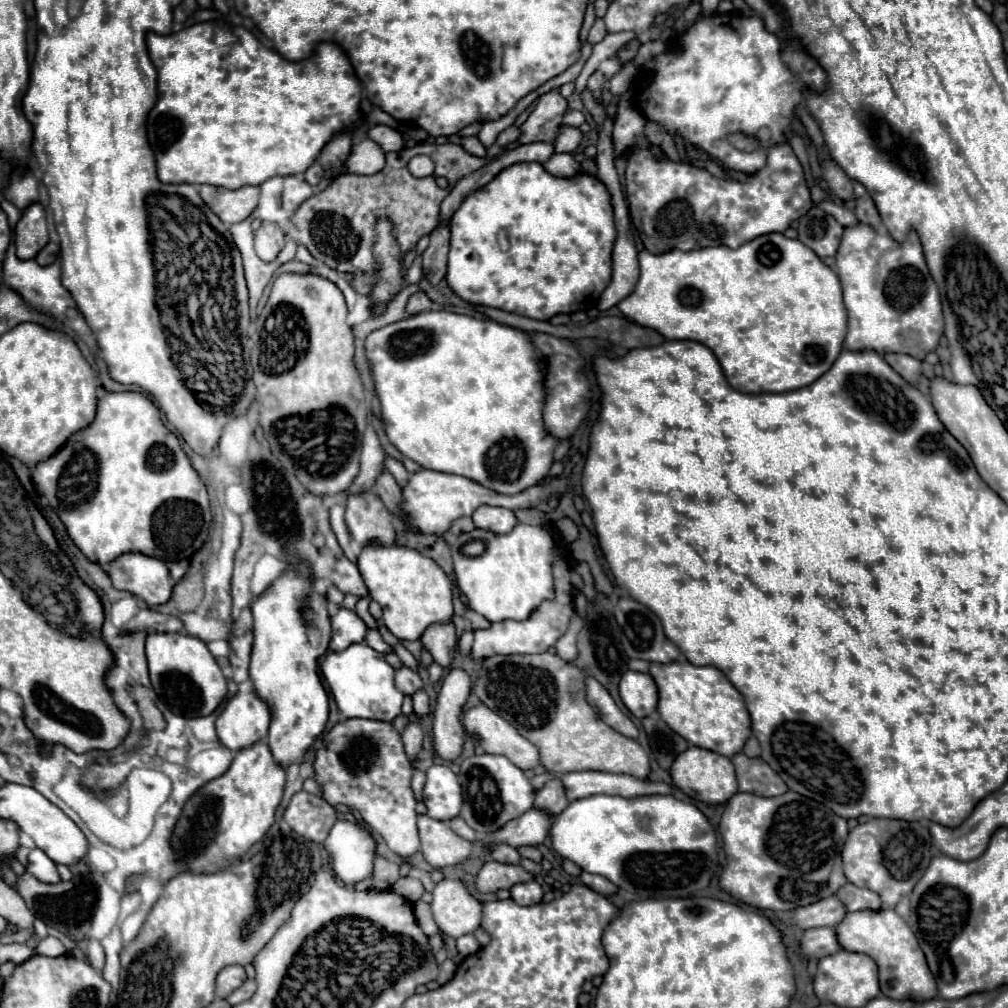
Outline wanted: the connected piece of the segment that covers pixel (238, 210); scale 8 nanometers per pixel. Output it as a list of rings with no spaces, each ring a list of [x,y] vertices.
[[[201,185],[199,195],[223,223],[239,223],[247,219],[259,203],[259,187],[241,187],[231,191],[223,187]]]

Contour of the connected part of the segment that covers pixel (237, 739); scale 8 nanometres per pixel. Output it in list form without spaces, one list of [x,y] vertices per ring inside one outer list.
[[[237,693],[217,717],[215,729],[219,743],[229,751],[247,749],[267,737],[269,719],[269,707],[257,697],[257,693]]]

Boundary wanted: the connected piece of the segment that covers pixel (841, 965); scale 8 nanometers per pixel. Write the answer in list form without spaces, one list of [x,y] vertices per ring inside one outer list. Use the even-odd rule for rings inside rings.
[[[845,949],[837,951],[819,961],[813,989],[821,1001],[829,1001],[839,1007],[865,1007],[865,1003],[879,995],[879,981],[877,981],[877,963],[869,955],[849,953]]]

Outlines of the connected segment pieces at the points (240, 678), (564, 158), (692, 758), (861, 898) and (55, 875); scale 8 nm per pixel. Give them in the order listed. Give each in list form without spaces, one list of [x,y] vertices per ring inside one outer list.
[[[247,631],[245,635],[237,637],[231,635],[231,667],[233,667],[233,681],[243,683],[249,679],[249,657],[251,657],[251,647],[253,647],[253,635]]]
[[[553,153],[543,167],[555,177],[573,177],[581,169],[571,153]]]
[[[689,747],[685,753],[681,753],[671,767],[671,777],[673,777],[673,785],[681,789],[685,795],[711,805],[727,803],[737,793],[737,779],[731,759],[701,747]]]
[[[845,883],[845,887],[837,889],[837,899],[841,899],[841,903],[845,903],[847,911],[861,911],[861,909],[881,909],[881,899],[877,893]]]
[[[33,849],[27,857],[27,873],[31,873],[33,877],[37,877],[43,883],[59,883],[59,871],[57,865],[41,851],[41,849]]]

